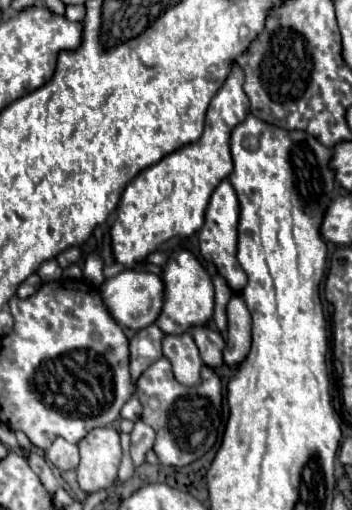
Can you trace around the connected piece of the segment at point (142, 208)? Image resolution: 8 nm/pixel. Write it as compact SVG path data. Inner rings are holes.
M233 63L223 87L211 99L201 139L183 145L181 149L163 157L159 163L143 169L123 191L117 207L117 221L111 227L111 239L113 255L125 267L135 269L149 253L171 251L181 239L201 229L205 207L213 189L233 171L229 137L249 113L249 99L243 91L243 81L243 69Z

